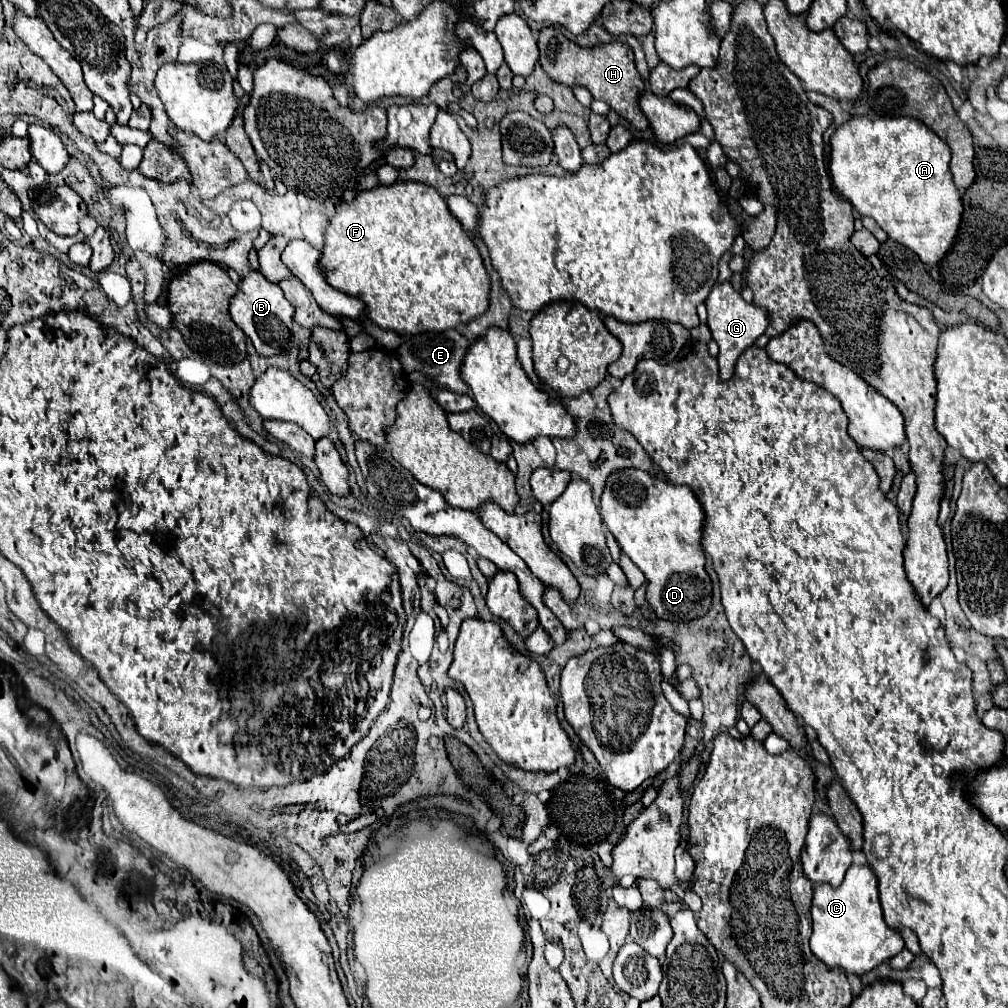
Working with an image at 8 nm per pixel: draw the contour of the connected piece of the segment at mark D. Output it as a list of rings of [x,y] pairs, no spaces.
[[[622,469],[608,477],[600,515],[612,535],[618,539],[620,549],[636,563],[636,567],[646,575],[646,601],[654,609],[656,617],[666,621],[694,621],[704,617],[712,605],[712,581],[706,573],[706,555],[702,553],[702,527],[704,527],[704,509],[690,487],[672,485],[660,481],[640,469]]]

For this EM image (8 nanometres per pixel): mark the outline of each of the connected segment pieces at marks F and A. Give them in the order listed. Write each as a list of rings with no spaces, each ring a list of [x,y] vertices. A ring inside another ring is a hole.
[[[396,181],[362,191],[354,201],[342,201],[324,233],[322,265],[334,289],[360,297],[366,303],[368,319],[398,335],[446,331],[470,323],[488,311],[490,275],[484,261],[460,221],[450,213],[446,199],[424,183]]]
[[[852,117],[850,121],[846,121],[844,125],[840,125],[832,139],[830,139],[830,147],[832,147],[832,155],[830,155],[830,171],[832,171],[832,181],[834,181],[834,189],[838,195],[842,195],[860,215],[868,215],[872,217],[886,233],[890,239],[898,241],[900,245],[906,245],[908,249],[912,249],[920,261],[924,265],[934,265],[938,263],[946,253],[948,249],[952,247],[954,243],[954,237],[958,233],[958,227],[960,227],[960,221],[962,221],[962,211],[964,211],[964,205],[962,205],[962,195],[960,191],[956,189],[954,185],[954,179],[952,179],[952,173],[950,173],[950,147],[946,141],[942,141],[932,129],[928,129],[922,121],[918,119],[912,119],[912,117],[876,117],[874,121],[870,117]]]

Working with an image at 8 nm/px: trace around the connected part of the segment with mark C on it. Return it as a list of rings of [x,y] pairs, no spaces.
[[[852,865],[846,871],[846,877],[840,887],[816,885],[810,917],[812,953],[828,967],[840,967],[846,973],[864,975],[894,957],[904,947],[902,935],[884,923],[878,899],[878,881],[868,865]]]

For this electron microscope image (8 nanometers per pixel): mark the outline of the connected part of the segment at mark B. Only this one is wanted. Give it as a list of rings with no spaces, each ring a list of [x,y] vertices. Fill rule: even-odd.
[[[248,271],[238,285],[238,293],[230,301],[230,315],[234,323],[250,337],[260,355],[286,353],[292,339],[292,315],[294,307],[286,301],[282,289],[270,283],[260,271]]]

